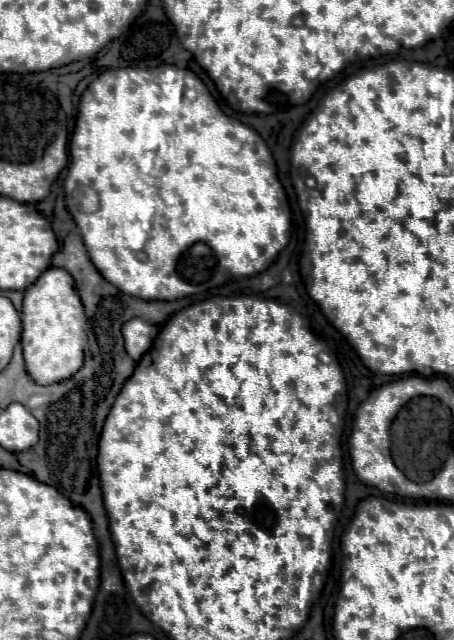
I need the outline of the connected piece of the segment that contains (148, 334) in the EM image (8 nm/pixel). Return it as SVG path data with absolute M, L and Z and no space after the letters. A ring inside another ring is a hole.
M132 318L122 326L122 336L124 336L124 348L128 356L138 362L146 350L150 350L152 340L158 334L158 326L148 324L140 318Z

